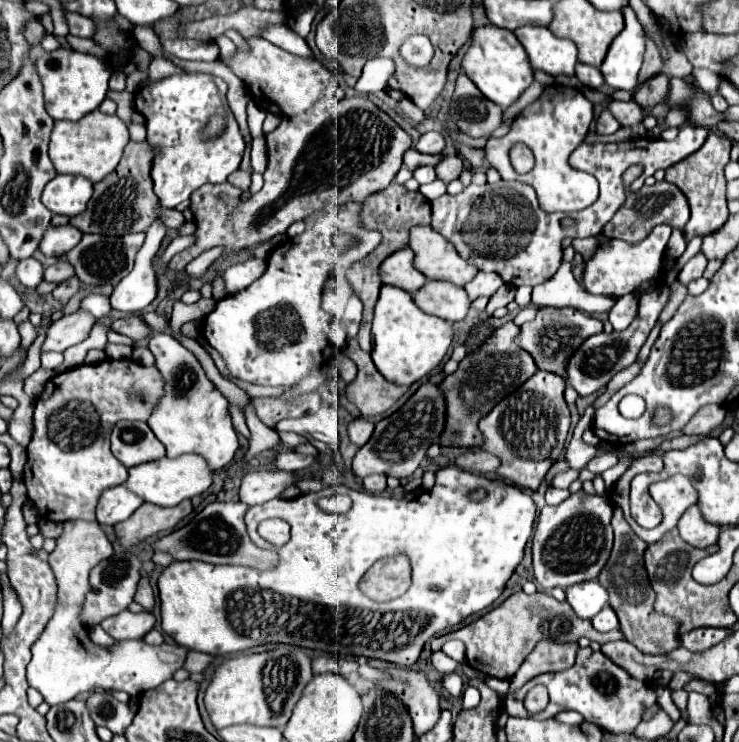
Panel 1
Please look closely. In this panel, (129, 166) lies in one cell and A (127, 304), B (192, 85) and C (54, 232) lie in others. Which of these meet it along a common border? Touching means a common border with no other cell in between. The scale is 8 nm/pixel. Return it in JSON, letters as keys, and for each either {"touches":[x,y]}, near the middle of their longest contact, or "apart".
{"A":{"touches":[156,221]},"B":{"touches":[152,177]},"C":{"touches":[76,227]}}

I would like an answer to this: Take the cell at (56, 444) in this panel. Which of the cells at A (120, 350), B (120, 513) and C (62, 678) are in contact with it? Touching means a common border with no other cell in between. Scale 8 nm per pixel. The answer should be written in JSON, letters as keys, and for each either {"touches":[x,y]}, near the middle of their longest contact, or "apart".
{"A":{"touches":[119,359]},"B":{"touches":[101,494]},"C":{"touches":[79,519]}}

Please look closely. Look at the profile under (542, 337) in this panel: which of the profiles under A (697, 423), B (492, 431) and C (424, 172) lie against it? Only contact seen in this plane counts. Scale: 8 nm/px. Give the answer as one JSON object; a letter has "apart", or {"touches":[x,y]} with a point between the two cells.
{"A":"apart","B":{"touches":[551,371]},"C":"apart"}

